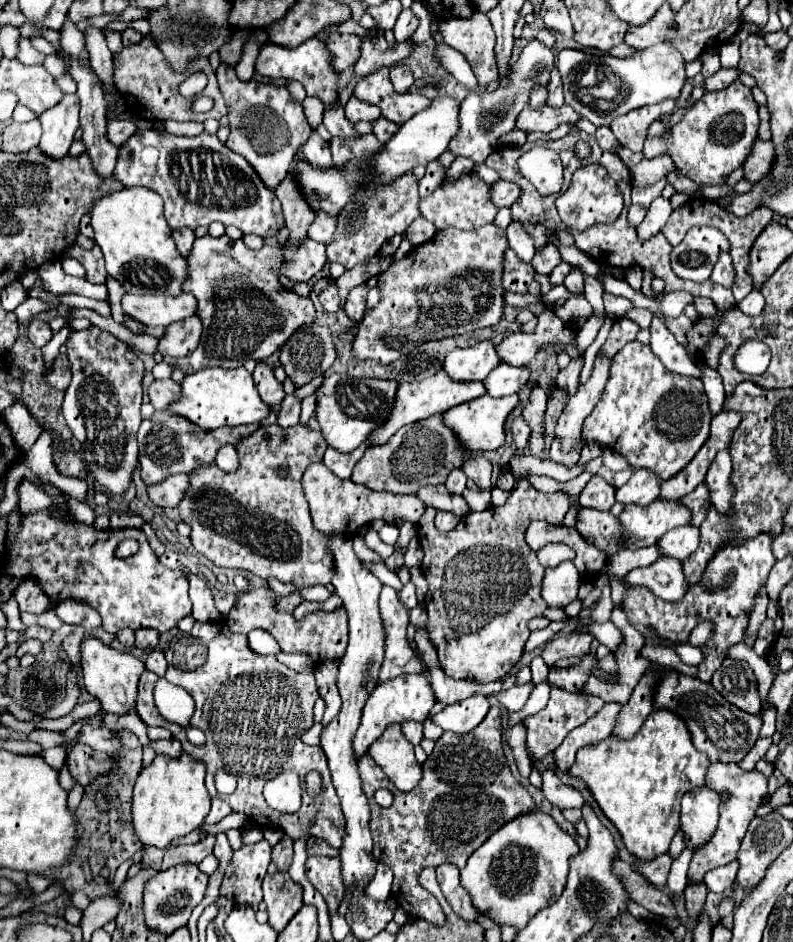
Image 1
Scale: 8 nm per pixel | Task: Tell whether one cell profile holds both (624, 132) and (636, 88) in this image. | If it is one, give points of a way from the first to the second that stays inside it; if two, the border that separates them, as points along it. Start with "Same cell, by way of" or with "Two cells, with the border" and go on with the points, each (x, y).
Two cells, with the border (610, 125), (616, 117), (625, 115), (631, 110), (658, 104), (667, 98), (674, 98), (678, 101)

